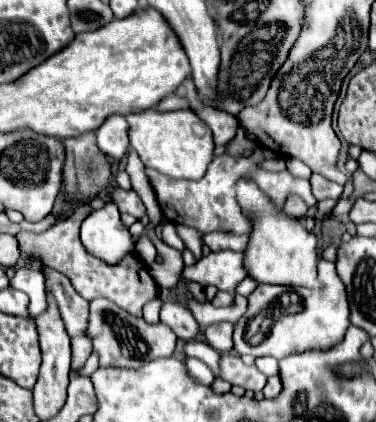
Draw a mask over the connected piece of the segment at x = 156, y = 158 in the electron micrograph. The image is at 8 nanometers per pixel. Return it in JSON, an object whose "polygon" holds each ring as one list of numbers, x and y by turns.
{"polygon":[[144,109,128,115,126,119,130,125,128,127,130,145,136,149,138,157,146,167,176,179,200,179,206,173,206,167,212,161,214,151,212,131,192,109,180,111]]}

